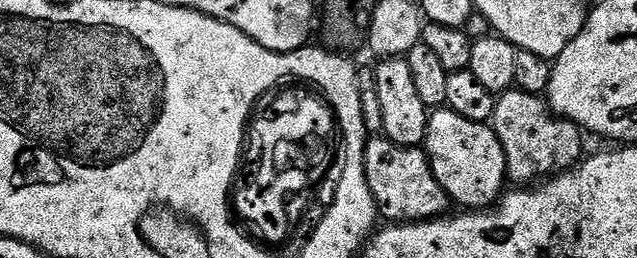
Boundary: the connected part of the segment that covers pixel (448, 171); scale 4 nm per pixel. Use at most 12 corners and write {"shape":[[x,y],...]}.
{"shape":[[449,107],[424,148],[447,197],[491,208],[507,188],[489,124]]}

